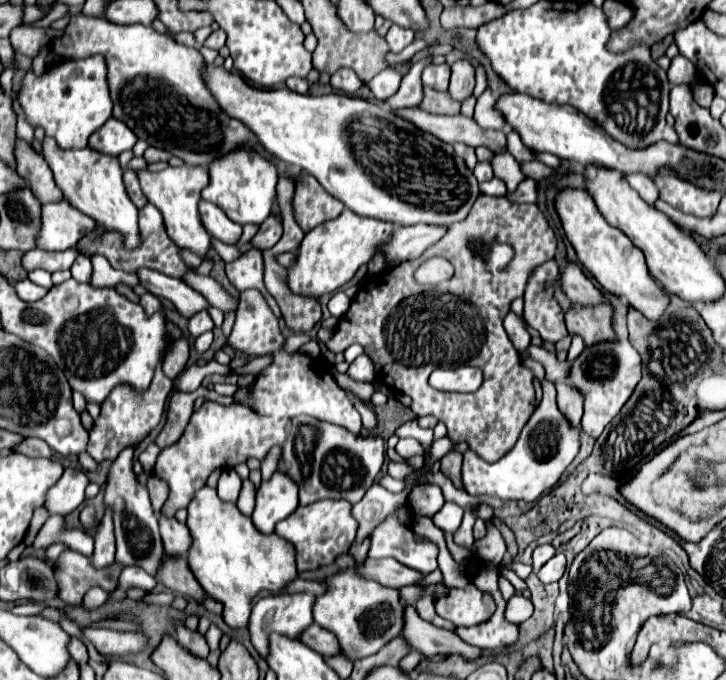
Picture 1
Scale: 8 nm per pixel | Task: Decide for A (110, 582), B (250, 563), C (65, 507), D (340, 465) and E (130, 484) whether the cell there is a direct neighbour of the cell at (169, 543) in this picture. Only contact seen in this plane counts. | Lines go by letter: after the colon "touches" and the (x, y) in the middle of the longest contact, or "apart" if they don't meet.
A: apart
B: touches (190, 537)
C: apart
D: touches (166, 515)
E: touches (159, 533)

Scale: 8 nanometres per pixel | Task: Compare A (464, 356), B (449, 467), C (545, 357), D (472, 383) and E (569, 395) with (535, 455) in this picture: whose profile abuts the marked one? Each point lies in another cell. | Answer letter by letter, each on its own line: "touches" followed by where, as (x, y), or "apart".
A: touches (506, 451)
B: touches (460, 472)
C: touches (541, 365)
D: apart
E: touches (561, 410)

